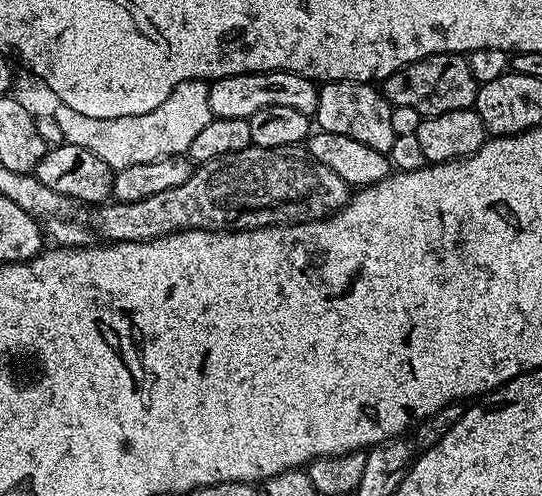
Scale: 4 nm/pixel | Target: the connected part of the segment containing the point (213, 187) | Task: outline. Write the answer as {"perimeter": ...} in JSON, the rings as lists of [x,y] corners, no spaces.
{"perimeter":[[[252,145],[248,149],[240,149],[240,153],[228,153],[195,166],[192,177],[188,177],[184,185],[176,185],[176,189],[144,197],[144,201],[107,201],[95,206],[92,231],[95,236],[103,235],[103,240],[127,243],[159,239],[177,231],[251,231],[257,227],[283,227],[285,223],[311,223],[317,219],[327,219],[348,202],[351,194],[350,184],[332,173],[328,165],[320,165],[320,161],[312,158],[310,152],[301,146],[264,149]]]}

